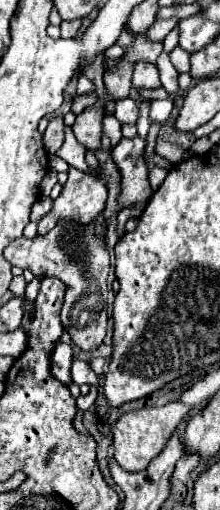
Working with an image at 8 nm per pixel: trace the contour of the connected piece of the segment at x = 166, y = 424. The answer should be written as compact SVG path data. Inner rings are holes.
M175 401L167 405L145 405L141 409L123 413L113 425L111 425L111 435L113 435L113 447L115 447L115 461L125 469L125 471L143 471L161 451L163 445L171 439L173 431L177 425L189 415L189 407Z

